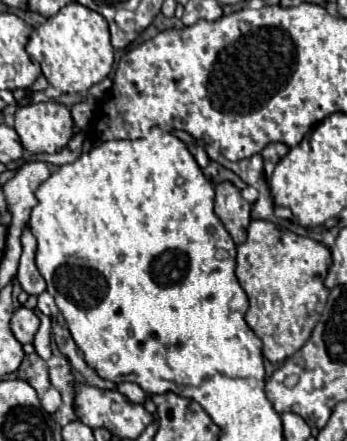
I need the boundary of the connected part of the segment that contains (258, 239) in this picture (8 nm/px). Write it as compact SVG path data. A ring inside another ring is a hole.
M251 220L247 240L237 246L237 278L249 296L245 320L263 342L263 356L281 364L293 356L311 336L329 296L323 284L331 252L317 240L297 236L275 222Z

